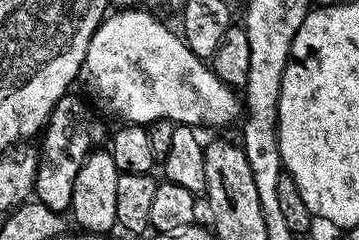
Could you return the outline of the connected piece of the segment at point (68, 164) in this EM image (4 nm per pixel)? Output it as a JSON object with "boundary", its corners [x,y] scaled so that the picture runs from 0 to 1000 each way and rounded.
{"boundary":[[[187,383],[150,438],[114,575],[92,821],[148,875],[192,879],[212,825],[206,771],[217,729],[228,721],[256,629],[281,596],[273,588],[284,575],[284,525],[270,483],[223,413],[203,408],[203,388]]]}

